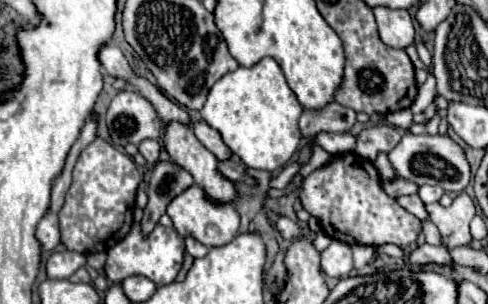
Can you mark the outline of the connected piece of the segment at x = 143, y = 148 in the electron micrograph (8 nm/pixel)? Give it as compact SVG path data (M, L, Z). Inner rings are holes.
M144 140L140 146L138 146L140 154L146 158L148 164L156 164L158 162L158 154L160 154L160 144L156 140Z

